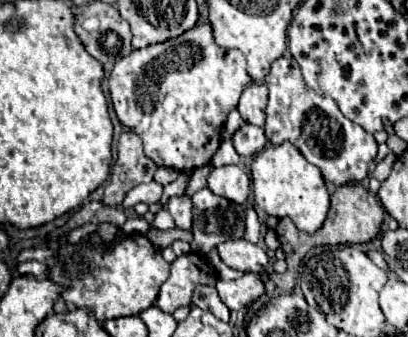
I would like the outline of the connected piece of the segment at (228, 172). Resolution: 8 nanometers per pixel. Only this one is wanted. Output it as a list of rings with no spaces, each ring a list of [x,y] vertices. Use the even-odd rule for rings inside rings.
[[[241,165],[213,167],[207,175],[207,187],[233,203],[243,205],[249,197],[249,177]]]

